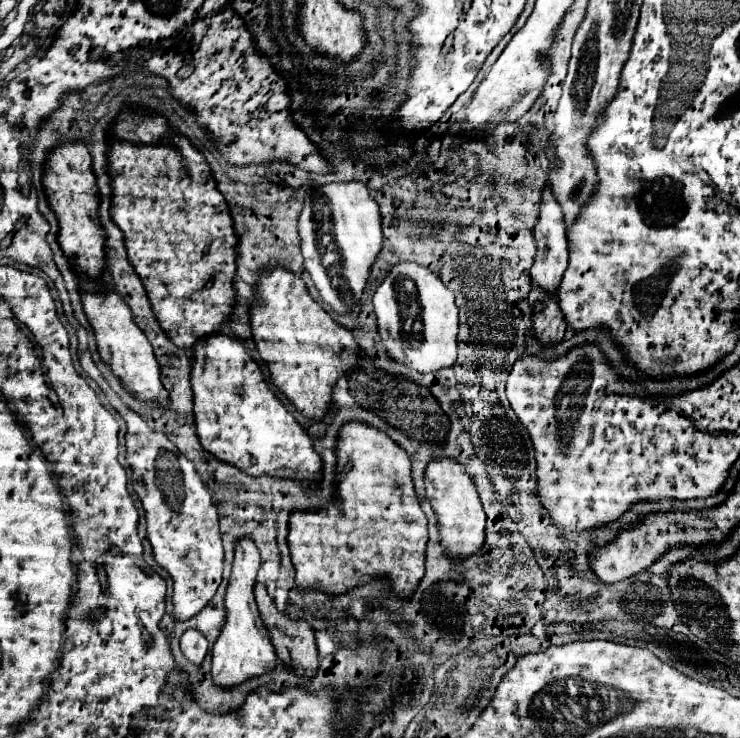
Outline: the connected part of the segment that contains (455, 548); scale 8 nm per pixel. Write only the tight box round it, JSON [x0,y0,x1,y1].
[425,458,485,558]

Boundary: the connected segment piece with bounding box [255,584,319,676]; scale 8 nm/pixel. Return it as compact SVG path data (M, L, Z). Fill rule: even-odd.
M263 584L255 586L255 600L257 600L261 618L267 624L267 632L271 634L271 642L273 642L281 662L295 668L299 674L313 676L317 666L319 666L319 654L317 654L317 644L315 644L315 636L313 636L313 630L311 630L309 622L303 620L303 618L293 620L287 612L279 612L277 606L275 606L275 600L269 596L269 592L267 592L267 588Z

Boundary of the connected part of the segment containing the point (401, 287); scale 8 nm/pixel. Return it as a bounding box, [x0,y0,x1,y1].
[373,262,459,372]

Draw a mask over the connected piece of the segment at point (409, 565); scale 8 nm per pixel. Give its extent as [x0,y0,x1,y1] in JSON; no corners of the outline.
[287,420,427,598]

